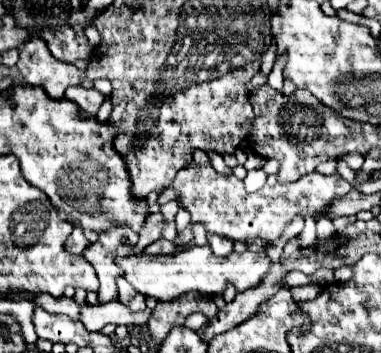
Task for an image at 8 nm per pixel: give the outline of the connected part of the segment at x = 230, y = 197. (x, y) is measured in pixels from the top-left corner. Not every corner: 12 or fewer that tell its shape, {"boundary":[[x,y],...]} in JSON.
{"boundary":[[188,162],[170,188],[192,224],[274,242],[296,214],[346,194],[338,174],[248,194],[236,176]]}

